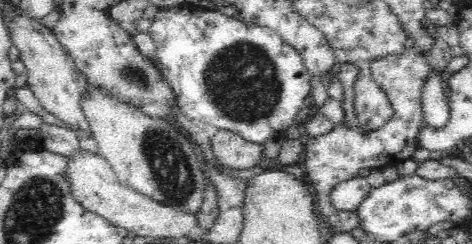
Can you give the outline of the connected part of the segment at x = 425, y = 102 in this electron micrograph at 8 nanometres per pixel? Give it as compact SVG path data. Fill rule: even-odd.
M441 73L431 75L423 89L422 110L424 121L428 127L443 129L450 118L449 97L445 96L445 85L442 84Z

